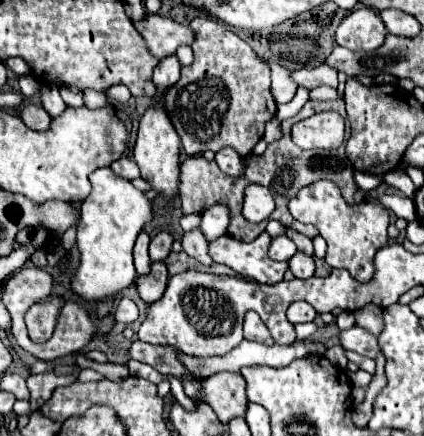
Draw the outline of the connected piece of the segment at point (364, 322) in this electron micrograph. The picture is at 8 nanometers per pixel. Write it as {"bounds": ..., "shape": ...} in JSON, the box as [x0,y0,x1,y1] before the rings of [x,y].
{"bounds":[355,305,383,335],"shape":[[[365,305],[365,309],[359,309],[355,313],[357,325],[367,329],[373,335],[379,335],[383,331],[383,315],[379,313],[377,305]]]}

